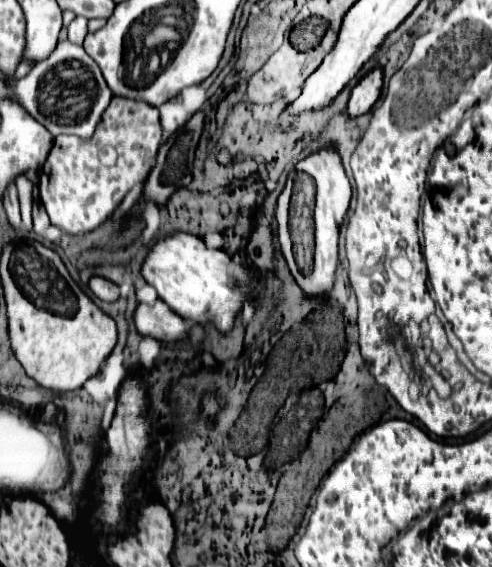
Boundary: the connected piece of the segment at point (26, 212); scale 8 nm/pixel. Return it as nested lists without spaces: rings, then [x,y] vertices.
[[[24,175],[16,179],[16,189],[20,197],[20,207],[22,207],[22,229],[32,231],[32,189],[34,183]]]

